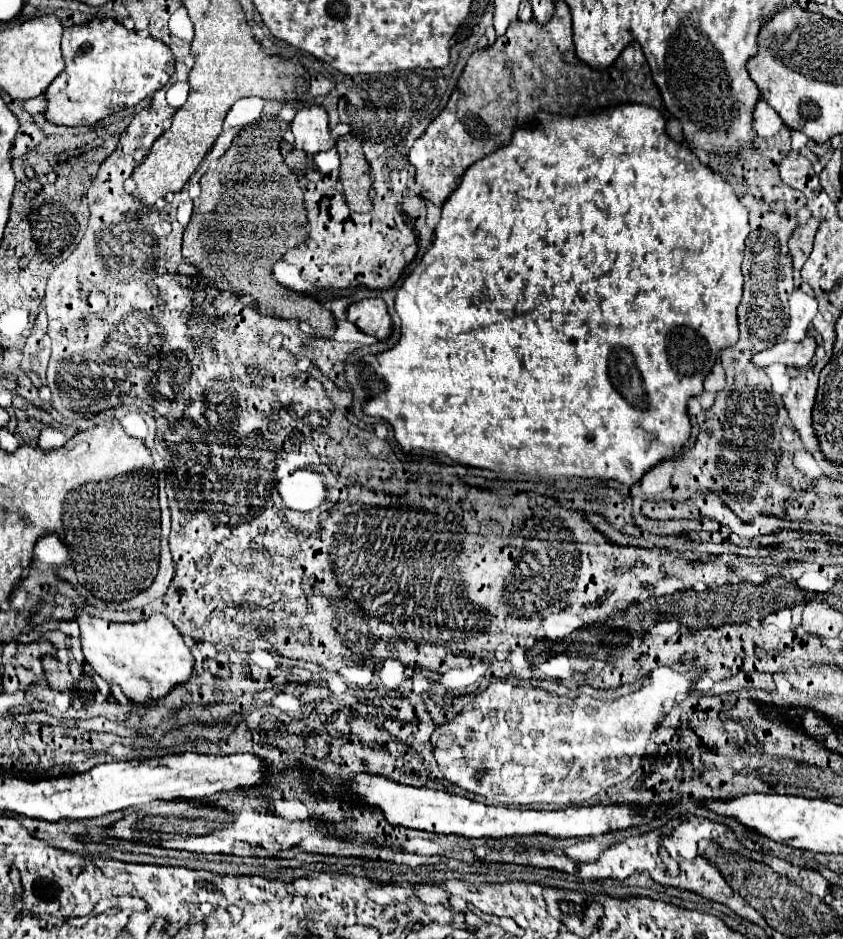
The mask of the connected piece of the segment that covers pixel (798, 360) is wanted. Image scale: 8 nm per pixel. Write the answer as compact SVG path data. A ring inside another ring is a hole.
M803 339L799 343L783 341L771 349L763 349L761 353L753 355L751 363L765 369L771 363L781 363L785 367L805 367L811 357L815 355L815 339Z

